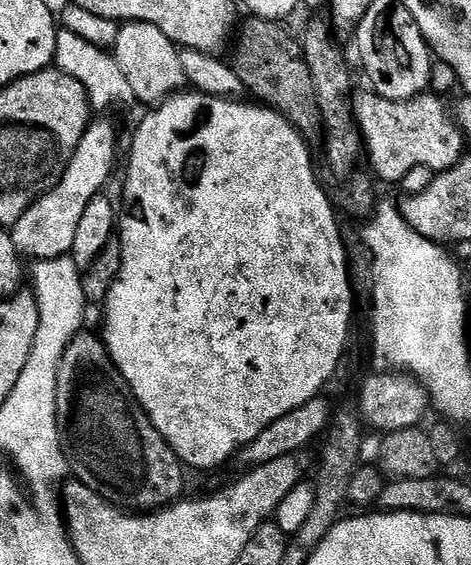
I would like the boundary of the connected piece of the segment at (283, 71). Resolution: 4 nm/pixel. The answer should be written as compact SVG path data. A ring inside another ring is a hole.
M250 16L240 26L235 39L235 53L231 64L237 77L241 78L244 90L260 104L281 112L298 129L299 135L312 151L322 150L325 145L325 128L317 105L313 77L304 60L303 46L276 20Z

